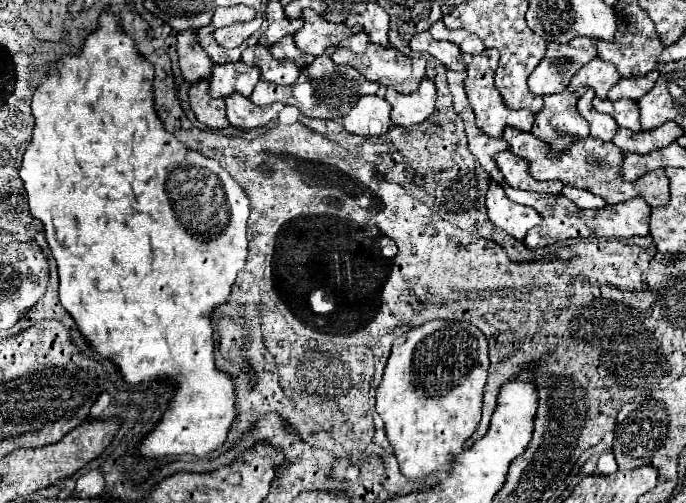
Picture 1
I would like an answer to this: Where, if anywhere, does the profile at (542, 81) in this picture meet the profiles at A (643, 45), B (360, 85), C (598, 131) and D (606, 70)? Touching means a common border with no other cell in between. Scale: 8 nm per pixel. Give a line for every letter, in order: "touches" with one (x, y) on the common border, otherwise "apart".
A: touches (596, 47)
B: apart
C: apart
D: touches (578, 70)

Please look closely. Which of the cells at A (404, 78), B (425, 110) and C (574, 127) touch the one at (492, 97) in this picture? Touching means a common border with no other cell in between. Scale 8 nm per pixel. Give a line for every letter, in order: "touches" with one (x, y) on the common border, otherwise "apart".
A: apart
B: apart
C: touches (533, 122)

